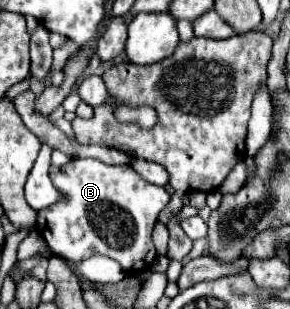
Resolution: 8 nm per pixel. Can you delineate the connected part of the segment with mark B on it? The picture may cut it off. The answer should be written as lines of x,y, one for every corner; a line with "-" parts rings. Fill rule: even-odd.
71,159
63,167
53,167
51,181
63,197
39,211
37,231
41,237
45,235
55,255
81,261
99,253
119,261
123,271
151,267
157,257
151,235
157,215
169,201
169,193
163,187
143,181
129,165
113,167
97,159

